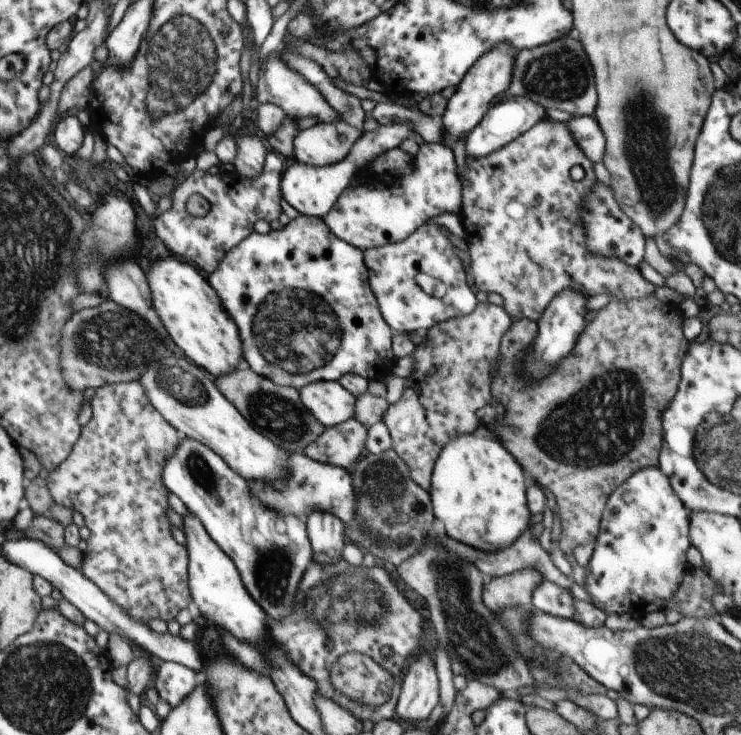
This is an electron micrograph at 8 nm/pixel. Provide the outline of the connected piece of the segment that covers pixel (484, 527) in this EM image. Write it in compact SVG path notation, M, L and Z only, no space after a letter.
M472 434L451 440L440 451L428 494L437 522L450 538L473 549L493 553L508 548L524 531L529 530L532 514L527 505L528 485L526 472L502 443L496 438L476 438Z

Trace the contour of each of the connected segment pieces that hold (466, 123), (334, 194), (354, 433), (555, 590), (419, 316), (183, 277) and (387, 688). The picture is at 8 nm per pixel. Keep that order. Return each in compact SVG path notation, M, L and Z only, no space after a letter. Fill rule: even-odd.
M500 43L486 51L469 68L456 87L454 94L447 100L445 111L441 116L445 130L442 143L450 146L464 134L467 134L466 132L470 132L484 118L488 108L490 108L490 102L508 90L513 79L515 56L513 46L510 43Z
M405 124L381 125L372 132L364 131L356 144L350 149L348 156L340 162L326 167L315 167L309 164L299 163L296 160L281 178L281 193L286 202L296 208L300 215L318 217L323 219L335 205L339 196L354 184L354 179L366 165L385 152L399 147L406 138L414 136L413 129Z
M352 417L327 429L306 447L304 454L315 461L351 470L366 450L368 427Z
M543 580L533 592L532 606L539 612L561 619L572 620L575 615L575 598L568 589Z
M425 223L400 242L364 251L370 288L392 330L409 334L422 328L429 329L442 321L470 314L479 303L473 287L468 285L462 261L454 253L449 234L444 227ZM418 272L425 272L444 282L446 294L442 298L426 294L416 284Z
M166 258L156 262L148 274L148 282L156 314L184 357L206 369L213 379L236 371L244 360L241 334L207 278L184 260Z
M347 652L333 664L331 681L348 698L380 706L388 700L394 678L367 654Z

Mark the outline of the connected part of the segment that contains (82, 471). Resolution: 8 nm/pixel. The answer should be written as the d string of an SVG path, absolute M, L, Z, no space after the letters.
M132 381L129 383L114 383L105 384L100 388L96 389L95 396L92 399L92 405L90 407L93 415L91 419L84 422L82 427L82 440L78 441L78 448L74 449L74 456L70 456L70 460L66 460L66 464L60 463L46 479L50 494L54 502L59 505L77 510L85 518L85 525L90 530L90 537L87 540L87 549L83 552L83 563L81 571L86 578L89 578L106 596L109 596L130 618L133 618L136 622L145 624L148 626L148 622L152 618L160 618L164 622L170 622L174 620L176 615L183 608L192 608L193 598L190 594L189 587L189 576L188 576L188 563L189 556L187 548L179 544L172 533L170 532L170 521L166 511L170 509L168 505L168 494L169 490L164 486L162 482L162 469L165 465L165 458L168 455L173 455L175 448L179 445L179 439L181 437L178 432L171 424L168 424L164 417L158 412L149 397L146 396L145 388L138 382Z

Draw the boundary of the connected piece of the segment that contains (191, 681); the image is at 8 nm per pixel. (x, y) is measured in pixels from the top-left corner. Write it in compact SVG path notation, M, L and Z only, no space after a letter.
M163 661L157 664L152 686L157 690L160 699L175 707L194 692L200 681L201 678L190 667Z

